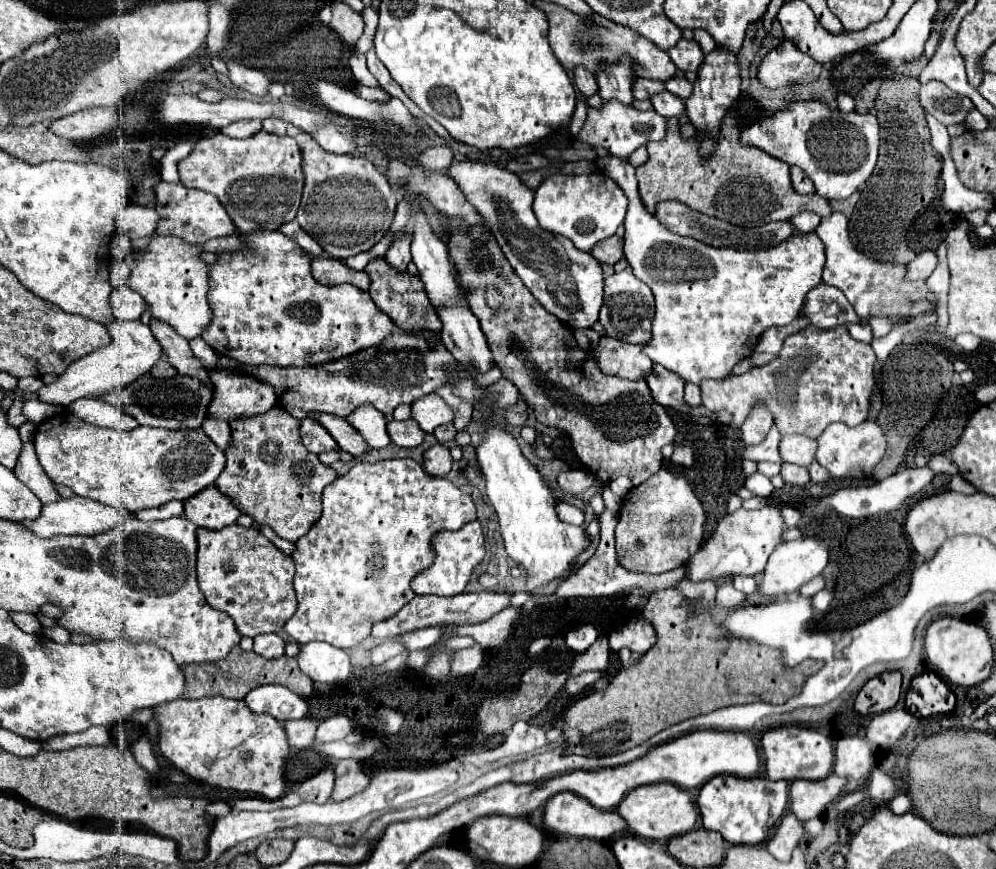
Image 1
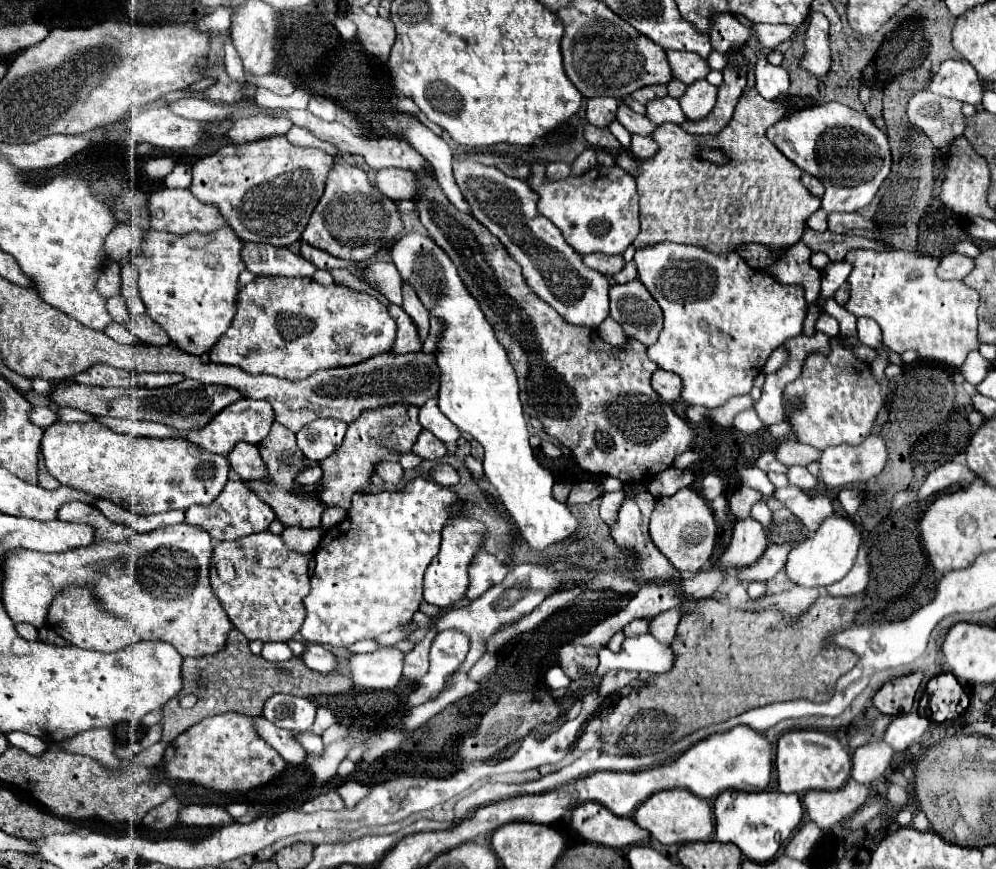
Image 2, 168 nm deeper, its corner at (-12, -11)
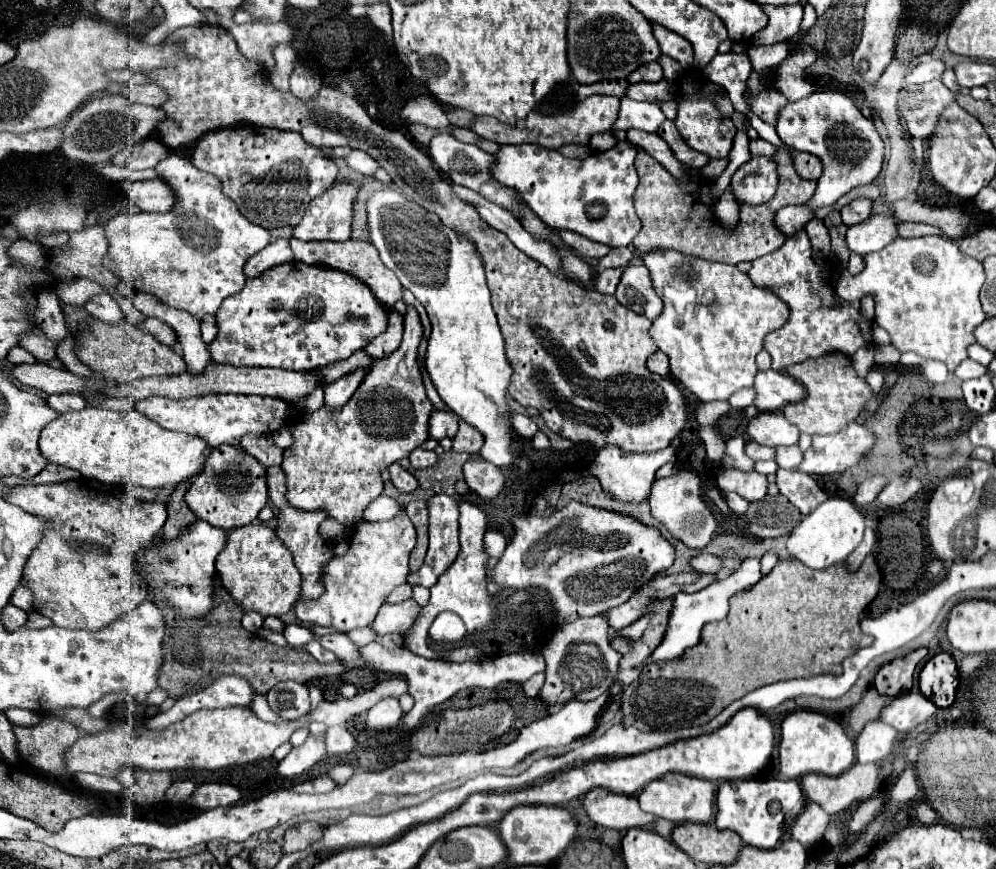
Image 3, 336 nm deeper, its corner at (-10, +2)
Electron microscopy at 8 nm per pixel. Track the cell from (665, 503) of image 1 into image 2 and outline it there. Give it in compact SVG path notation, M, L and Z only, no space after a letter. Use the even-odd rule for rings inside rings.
M685 487L671 497L657 499L649 521L649 533L657 549L673 563L673 567L677 567L683 575L695 575L713 553L717 525L705 499Z

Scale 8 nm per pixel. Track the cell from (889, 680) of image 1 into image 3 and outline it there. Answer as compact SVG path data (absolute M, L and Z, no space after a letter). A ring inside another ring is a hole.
M917 648L915 652L897 658L889 664L885 664L875 678L875 688L879 694L887 694L887 696L903 696L911 690L913 684L913 672L915 666L919 664L921 658L927 656L927 648Z

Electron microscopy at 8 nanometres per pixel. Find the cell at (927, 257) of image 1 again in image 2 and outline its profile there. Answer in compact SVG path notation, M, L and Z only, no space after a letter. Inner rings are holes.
M951 253L951 255L945 255L941 263L937 265L937 277L939 279L963 279L971 269L973 269L971 257Z

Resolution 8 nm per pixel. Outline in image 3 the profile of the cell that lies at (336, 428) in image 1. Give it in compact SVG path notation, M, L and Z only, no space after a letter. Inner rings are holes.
M397 462L391 464L389 474L391 474L391 482L393 482L393 486L395 486L399 492L409 494L409 492L413 492L413 490L417 488L417 480L415 480L407 470L403 470Z

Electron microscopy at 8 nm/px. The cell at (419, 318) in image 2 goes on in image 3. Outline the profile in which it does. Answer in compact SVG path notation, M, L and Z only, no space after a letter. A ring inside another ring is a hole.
M407 308L407 314L405 314L405 322L403 322L403 342L401 346L387 358L383 360L375 360L375 366L373 370L367 374L367 378L361 382L361 386L355 390L355 394L349 398L349 402L345 402L343 406L335 408L335 410L327 410L327 406L321 406L319 410L315 410L315 414L305 414L293 428L291 428L291 434L293 434L293 444L283 452L283 472L285 472L285 484L287 484L287 500L291 506L299 508L299 510L325 510L329 514L329 518L335 518L337 522L341 522L343 526L351 526L355 522L359 522L363 518L363 512L367 508L367 504L371 500L375 500L377 496L381 496L383 492L383 478L381 478L381 472L391 466L393 462L399 462L401 458L407 458L415 448L419 448L427 438L429 438L429 430L427 430L427 418L431 416L431 412L435 410L433 402L427 398L427 392L425 392L425 386L423 386L423 378L421 378L421 372L419 372L419 366L417 366L417 348L419 348L419 342L421 342L421 320L419 320L419 314L415 308Z

